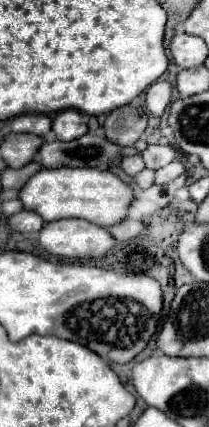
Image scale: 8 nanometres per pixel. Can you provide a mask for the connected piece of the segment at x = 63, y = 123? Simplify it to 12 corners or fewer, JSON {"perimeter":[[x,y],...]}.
{"perimeter":[[74,109],[52,119],[56,139],[78,139],[88,131],[86,117]]}

